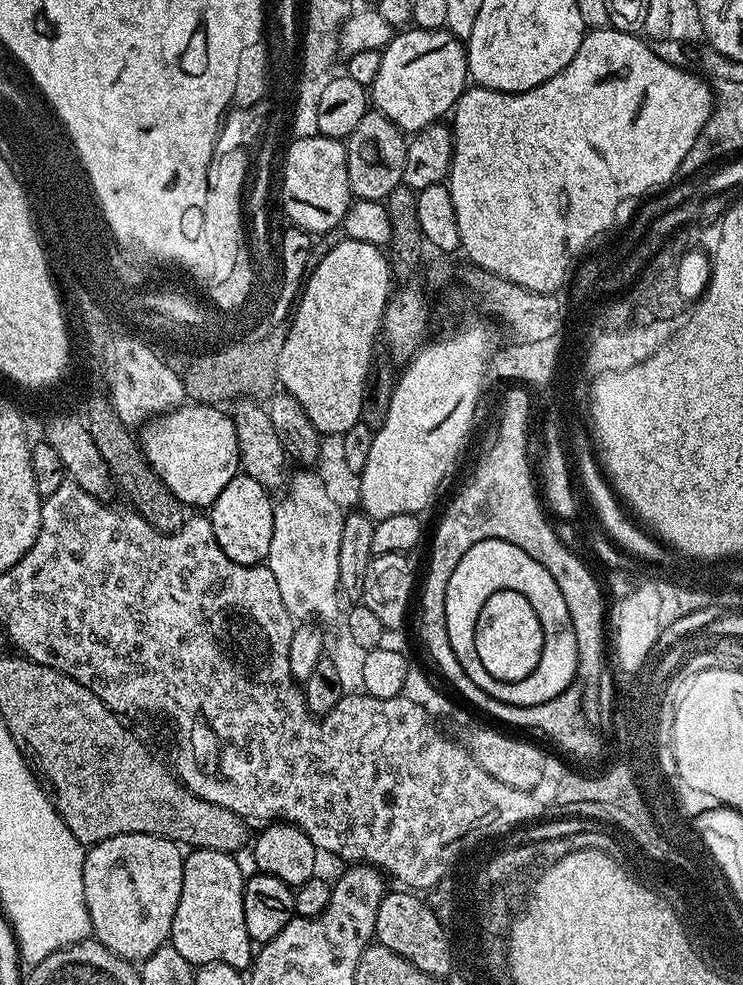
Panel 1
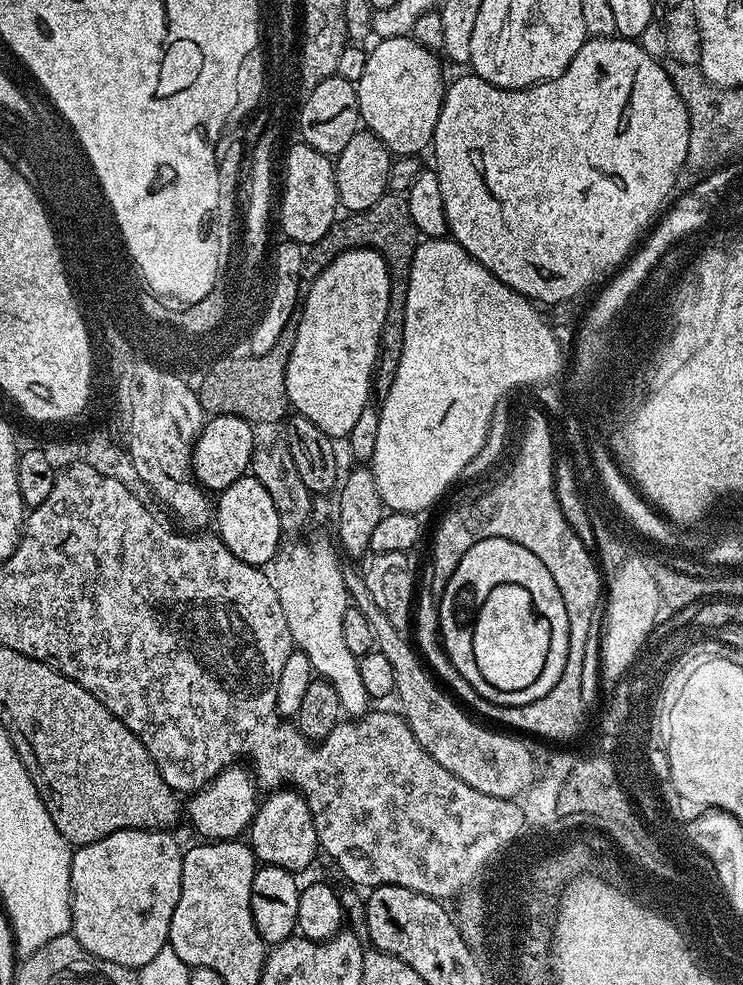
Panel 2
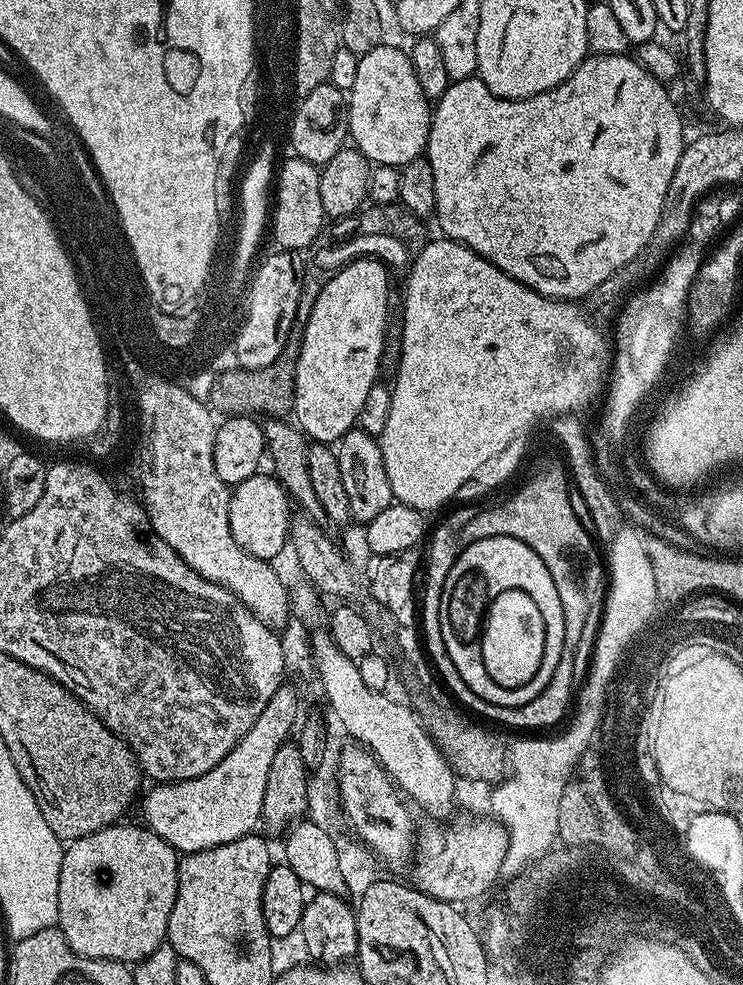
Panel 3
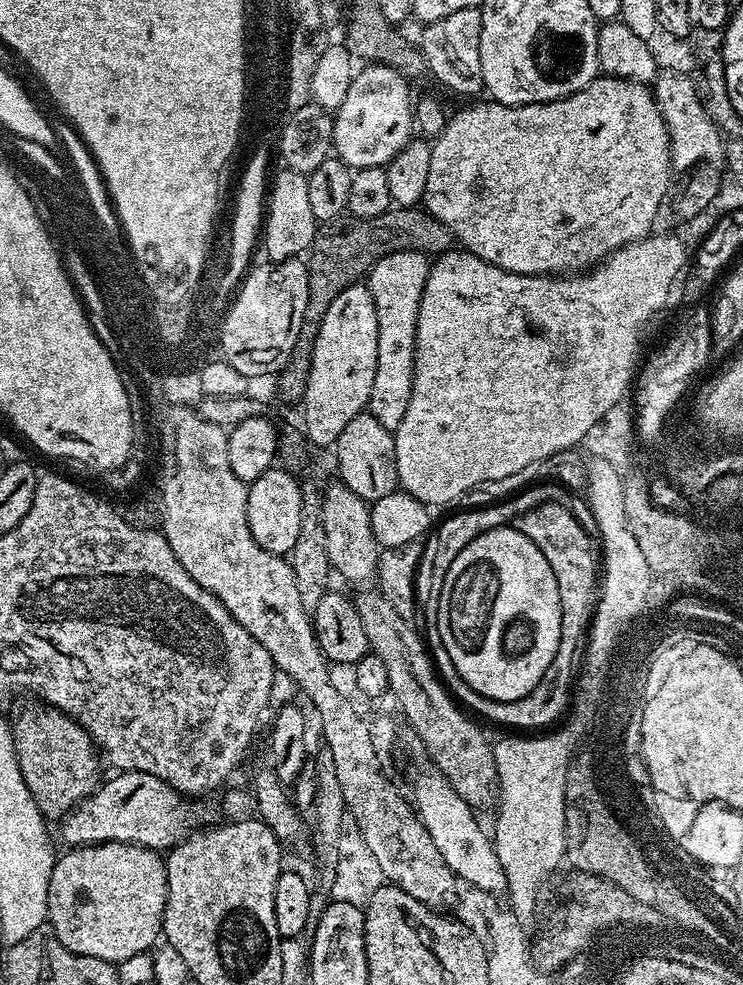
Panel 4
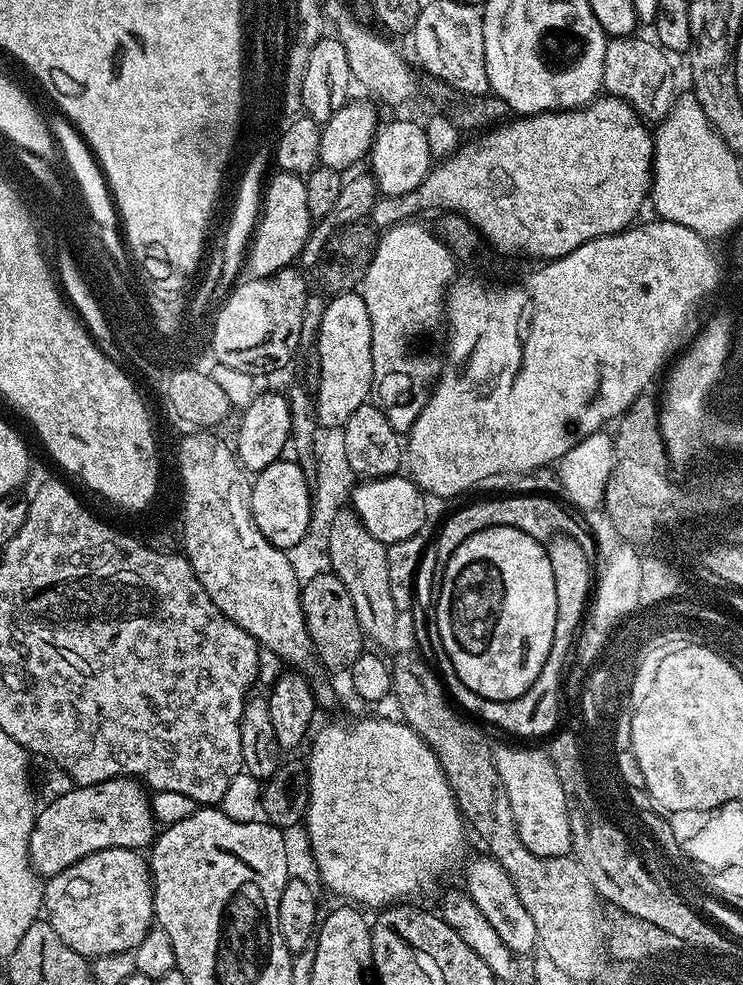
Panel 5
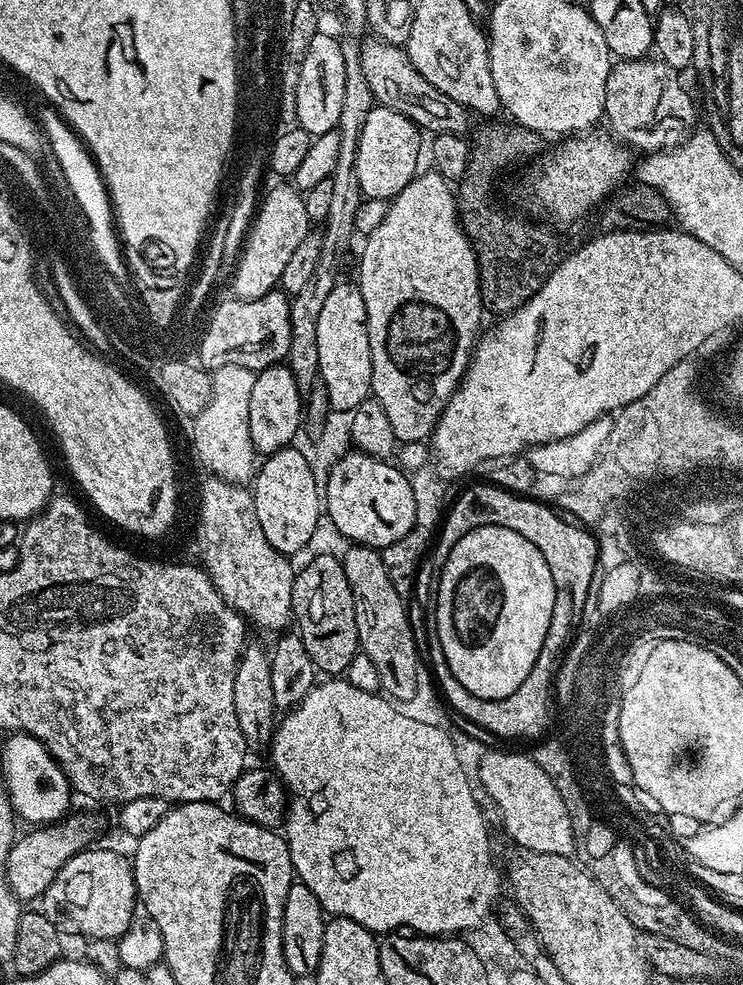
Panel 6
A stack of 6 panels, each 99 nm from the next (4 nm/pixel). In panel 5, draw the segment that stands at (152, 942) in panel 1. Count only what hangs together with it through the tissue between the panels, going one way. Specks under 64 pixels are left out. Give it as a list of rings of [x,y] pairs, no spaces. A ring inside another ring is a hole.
[[[135,848],[98,850],[74,862],[66,871],[59,872],[44,884],[42,912],[48,924],[58,930],[58,938],[78,954],[95,958],[102,954],[132,952],[154,927],[152,874],[148,861]]]

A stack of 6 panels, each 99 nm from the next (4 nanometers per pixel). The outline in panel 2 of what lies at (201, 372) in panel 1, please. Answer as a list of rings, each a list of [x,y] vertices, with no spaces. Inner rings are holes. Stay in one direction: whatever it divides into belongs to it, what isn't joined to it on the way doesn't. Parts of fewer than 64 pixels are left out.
[[[288,324],[281,333],[277,333],[270,356],[256,360],[220,362],[212,378],[204,382],[204,388],[197,392],[204,412],[210,416],[240,416],[255,425],[281,423],[287,417],[286,412],[289,413],[290,410],[285,374],[296,334],[296,326]]]

